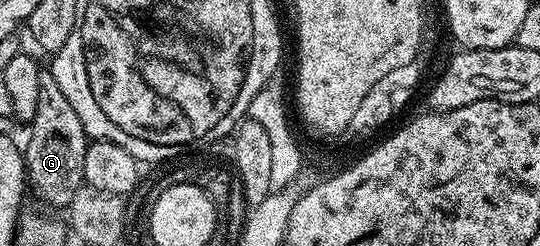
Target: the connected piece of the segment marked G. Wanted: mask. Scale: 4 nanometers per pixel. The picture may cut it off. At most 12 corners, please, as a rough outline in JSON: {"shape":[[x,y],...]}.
{"shape":[[52,70],[23,147],[28,184],[68,208],[89,138]]}

